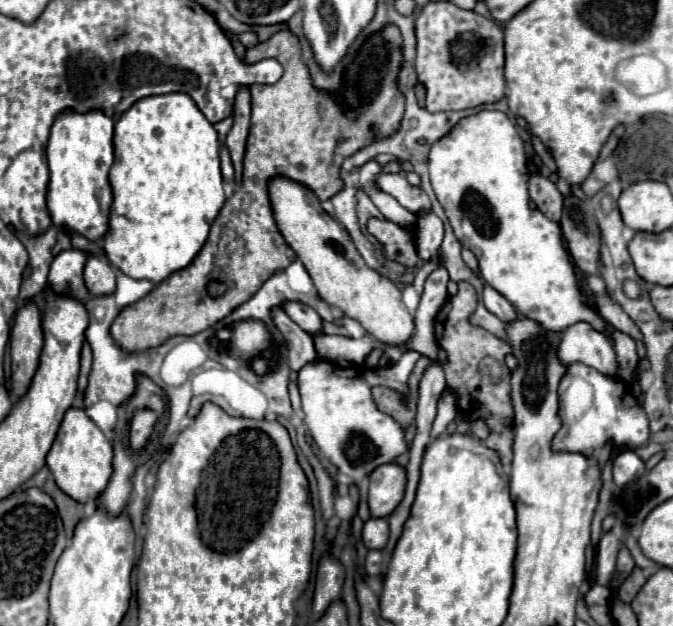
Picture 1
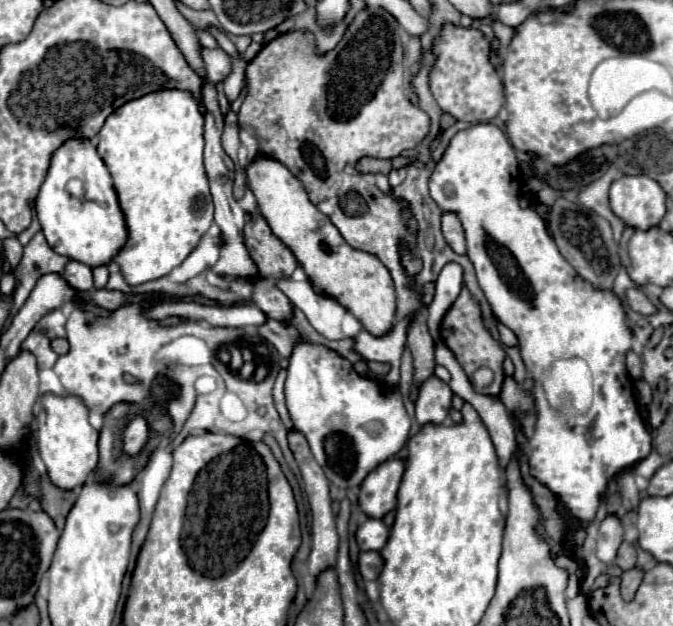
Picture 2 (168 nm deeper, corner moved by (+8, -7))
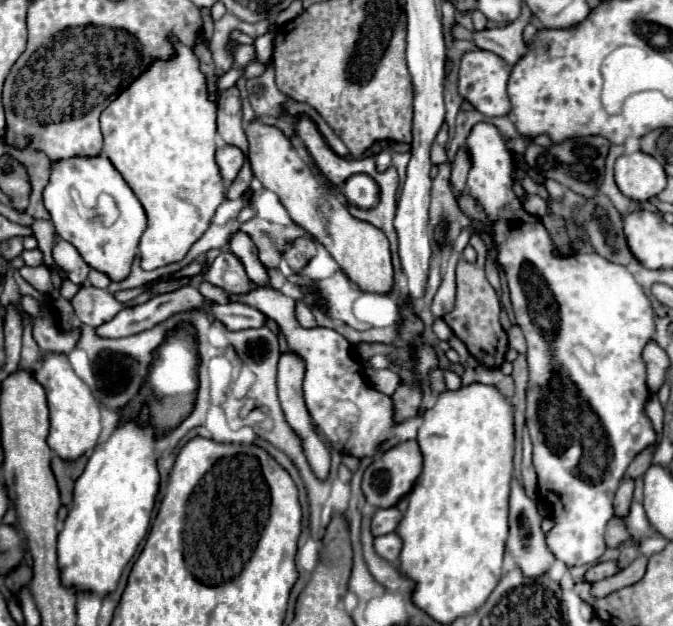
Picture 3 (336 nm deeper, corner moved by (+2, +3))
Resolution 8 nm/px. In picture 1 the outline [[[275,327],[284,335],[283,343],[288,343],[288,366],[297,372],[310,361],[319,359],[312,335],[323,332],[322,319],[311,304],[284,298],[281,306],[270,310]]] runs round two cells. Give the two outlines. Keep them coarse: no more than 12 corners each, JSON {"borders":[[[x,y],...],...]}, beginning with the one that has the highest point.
{"borders":[[[284,298],[280,307],[309,335],[323,332],[310,303]],[[281,307],[271,308],[291,371],[319,359],[311,335]]]}

